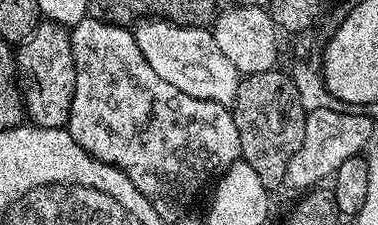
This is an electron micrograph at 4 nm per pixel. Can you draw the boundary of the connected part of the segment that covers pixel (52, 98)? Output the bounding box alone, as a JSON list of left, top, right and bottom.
[16,23,76,129]

